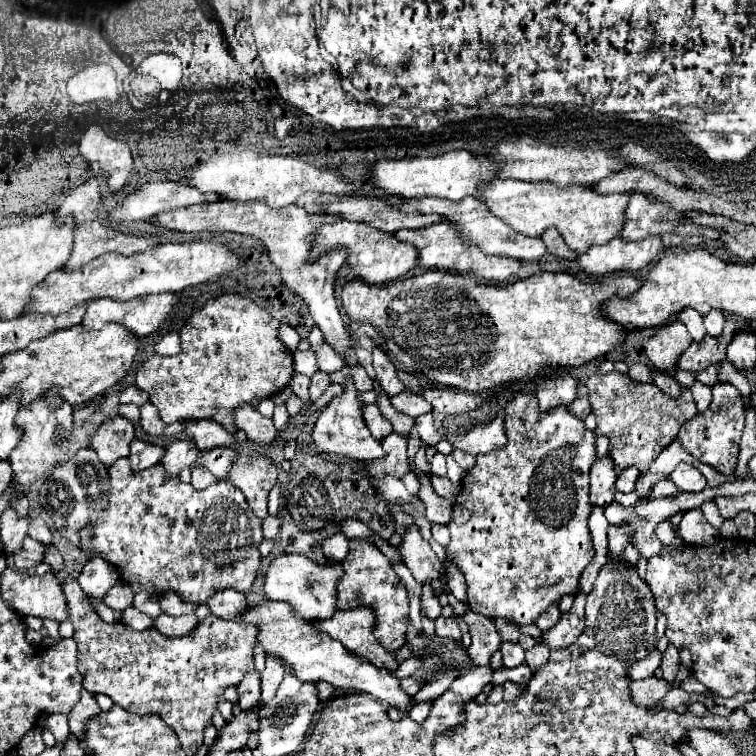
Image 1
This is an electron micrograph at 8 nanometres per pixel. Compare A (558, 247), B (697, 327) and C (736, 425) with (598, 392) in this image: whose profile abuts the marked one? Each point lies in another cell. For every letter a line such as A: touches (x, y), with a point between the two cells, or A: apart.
A: apart
B: apart
C: touches (683, 422)

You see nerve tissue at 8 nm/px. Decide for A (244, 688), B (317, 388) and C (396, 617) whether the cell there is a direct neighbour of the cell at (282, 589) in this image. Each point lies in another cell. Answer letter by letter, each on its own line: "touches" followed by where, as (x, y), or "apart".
A: apart
B: apart
C: touches (337, 584)

